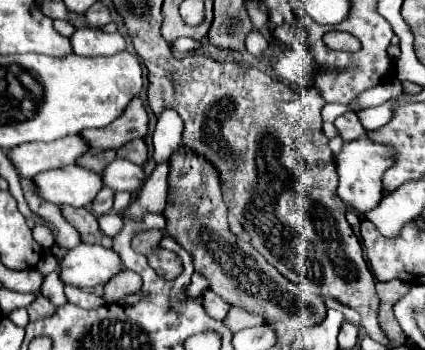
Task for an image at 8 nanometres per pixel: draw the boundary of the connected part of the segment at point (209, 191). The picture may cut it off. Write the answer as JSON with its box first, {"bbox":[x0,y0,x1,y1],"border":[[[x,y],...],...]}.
{"bbox":[165,147,327,331],"border":[[[179,147],[171,155],[165,217],[167,233],[185,245],[193,257],[195,271],[203,273],[209,279],[209,289],[221,295],[227,303],[263,315],[277,331],[279,323],[287,323],[287,319],[307,319],[307,323],[321,323],[325,319],[327,307],[321,295],[299,291],[297,285],[287,281],[273,265],[269,265],[251,243],[229,231],[219,173],[205,161],[205,157],[197,157],[191,149]]]}

